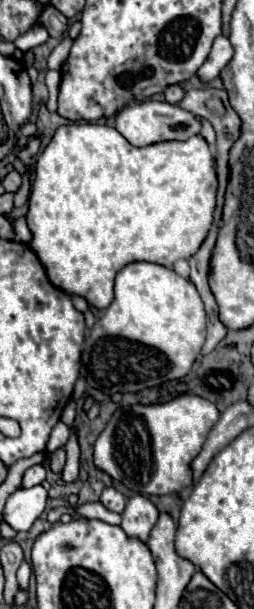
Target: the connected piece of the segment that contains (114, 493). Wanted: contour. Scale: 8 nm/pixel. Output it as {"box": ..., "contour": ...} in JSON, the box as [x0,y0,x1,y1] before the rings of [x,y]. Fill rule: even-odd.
{"box":[100,488,126,512],"contour":[[[104,488],[104,492],[102,492],[102,496],[100,496],[100,502],[108,508],[108,510],[112,510],[112,512],[122,512],[124,510],[124,506],[126,506],[126,498],[116,490],[116,488]]]}

